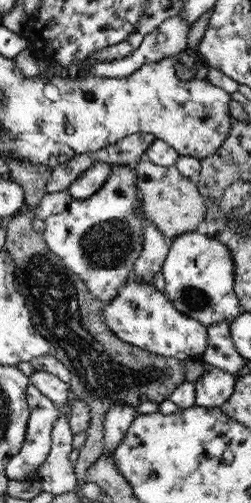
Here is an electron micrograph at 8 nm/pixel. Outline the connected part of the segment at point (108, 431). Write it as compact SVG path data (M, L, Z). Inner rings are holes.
M114 402L106 414L104 414L104 439L103 444L110 453L118 448L118 444L122 443L132 420L137 416L138 411L134 407L122 403Z

